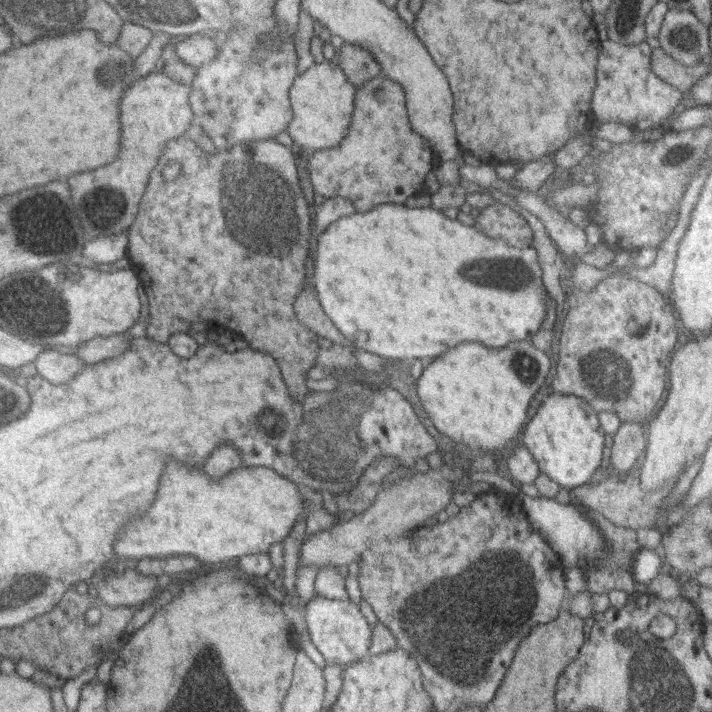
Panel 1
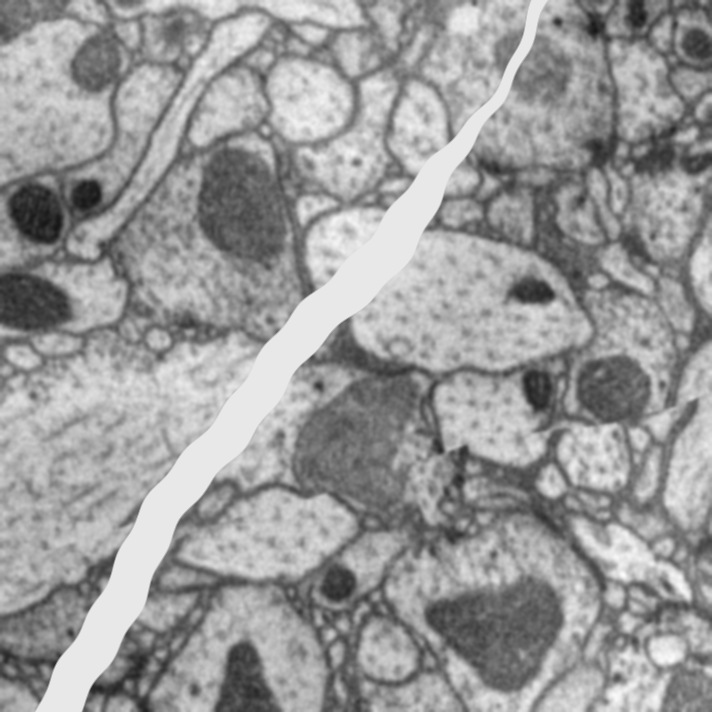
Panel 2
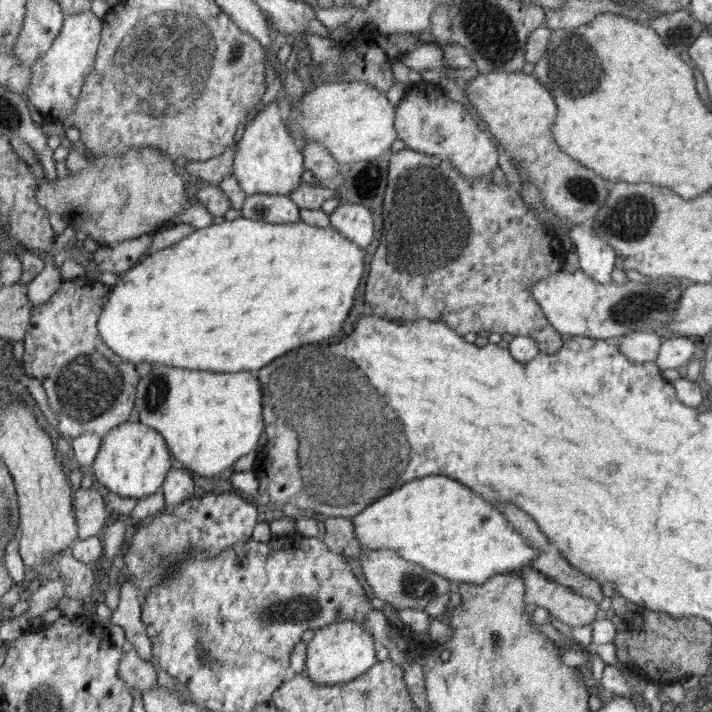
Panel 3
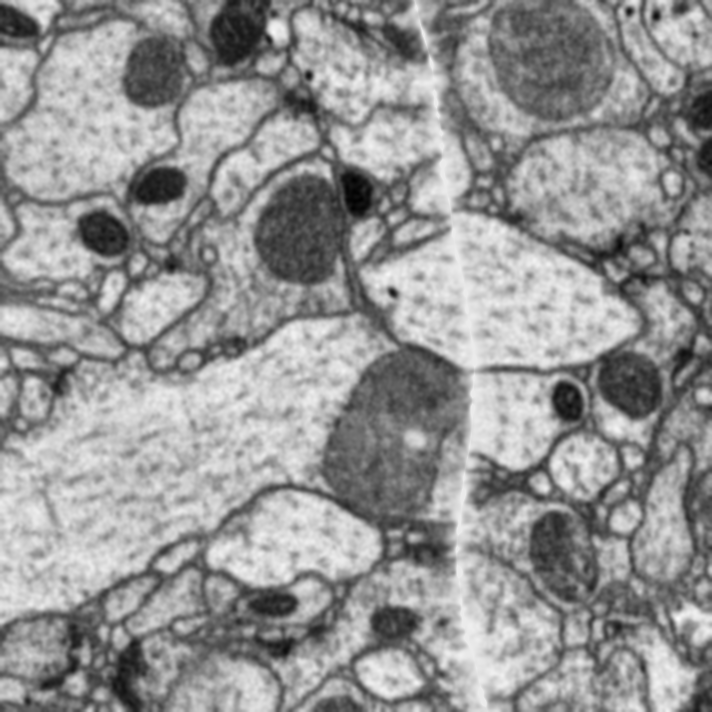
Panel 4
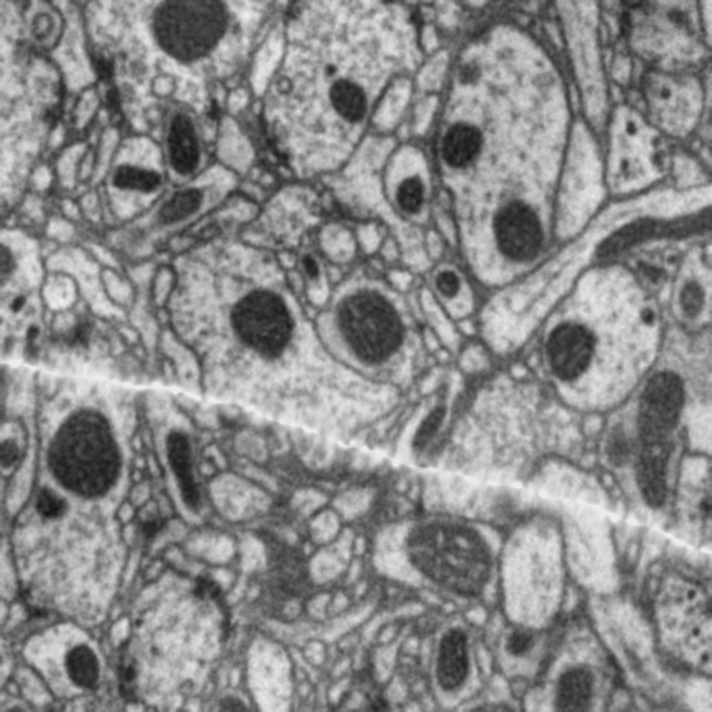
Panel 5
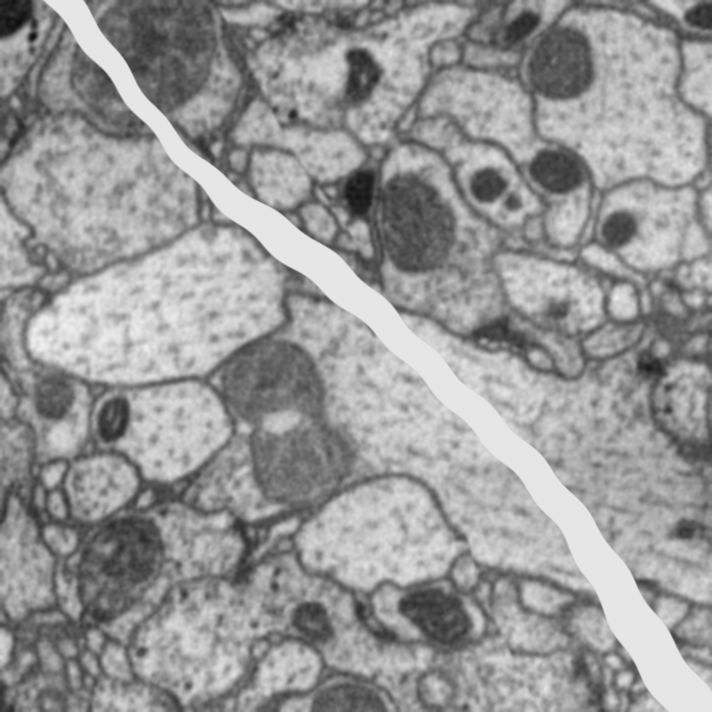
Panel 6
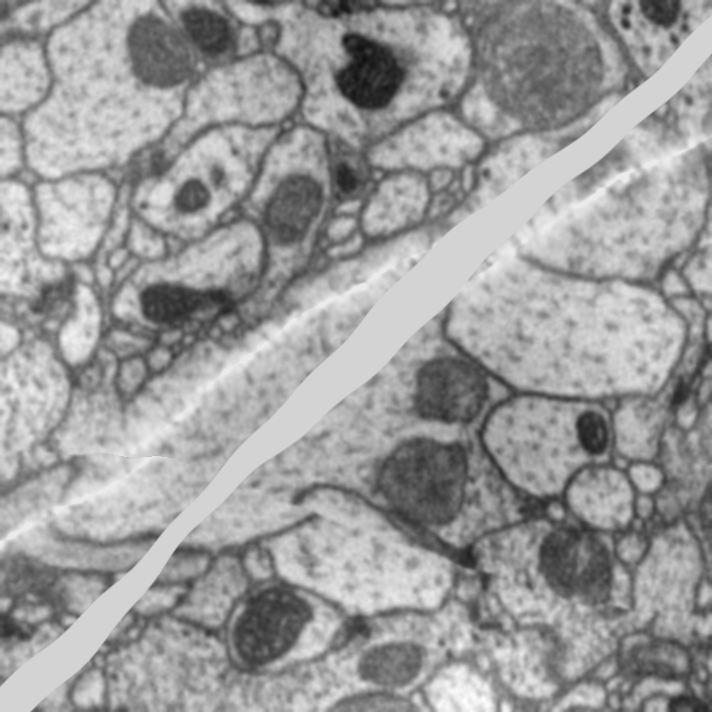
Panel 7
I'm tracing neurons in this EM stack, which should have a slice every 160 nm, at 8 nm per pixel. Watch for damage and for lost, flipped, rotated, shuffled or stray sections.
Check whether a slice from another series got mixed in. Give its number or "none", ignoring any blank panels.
5

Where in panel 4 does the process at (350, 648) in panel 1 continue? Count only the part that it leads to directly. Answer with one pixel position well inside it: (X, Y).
(390, 672)

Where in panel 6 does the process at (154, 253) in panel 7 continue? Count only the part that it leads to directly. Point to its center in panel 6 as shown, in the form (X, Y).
(487, 107)

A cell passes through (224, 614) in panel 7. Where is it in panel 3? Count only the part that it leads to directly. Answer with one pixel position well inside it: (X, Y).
(574, 611)

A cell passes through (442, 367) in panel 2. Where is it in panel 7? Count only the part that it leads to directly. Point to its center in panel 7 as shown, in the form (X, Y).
(570, 338)

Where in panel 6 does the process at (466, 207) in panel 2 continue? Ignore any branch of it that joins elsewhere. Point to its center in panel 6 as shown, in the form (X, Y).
(318, 221)

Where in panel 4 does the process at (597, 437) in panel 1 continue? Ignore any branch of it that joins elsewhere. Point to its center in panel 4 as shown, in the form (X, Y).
(583, 465)

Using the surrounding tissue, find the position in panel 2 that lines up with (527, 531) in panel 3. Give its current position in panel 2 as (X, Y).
(214, 540)

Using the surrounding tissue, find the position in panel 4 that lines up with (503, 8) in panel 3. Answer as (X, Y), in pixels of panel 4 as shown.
(209, 16)

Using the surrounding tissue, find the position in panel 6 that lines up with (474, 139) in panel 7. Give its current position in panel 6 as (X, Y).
(210, 130)

